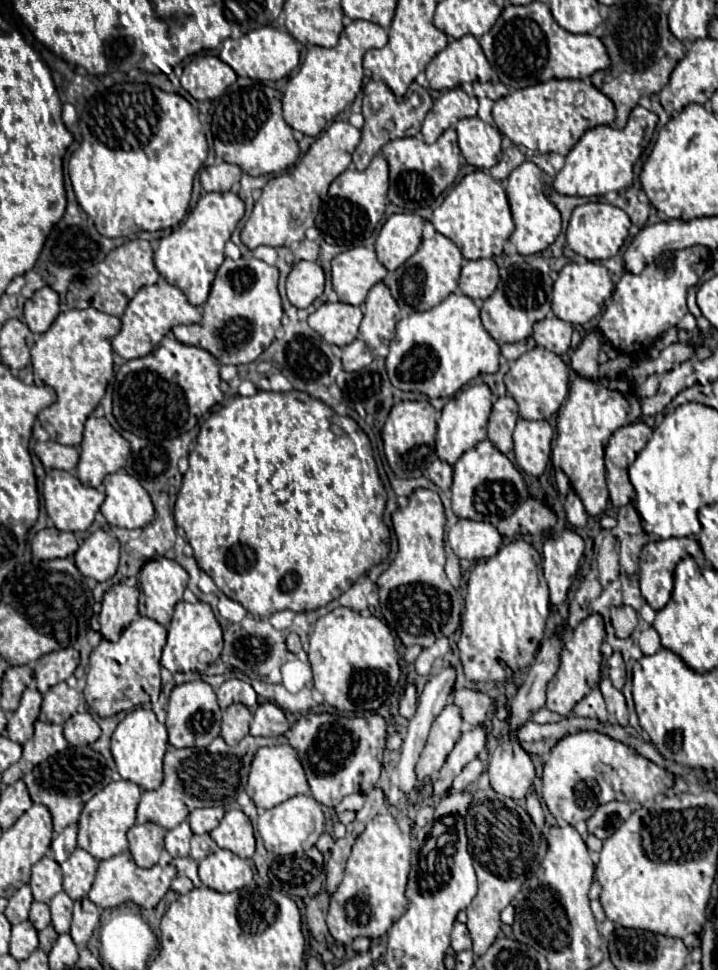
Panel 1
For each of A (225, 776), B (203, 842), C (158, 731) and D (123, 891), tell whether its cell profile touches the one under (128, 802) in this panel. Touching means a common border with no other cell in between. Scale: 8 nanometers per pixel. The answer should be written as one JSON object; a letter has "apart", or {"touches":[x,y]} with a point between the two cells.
{"A":{"touches":[136,808]},"B":"apart","C":{"touches":[127,780]},"D":{"touches":[114,855]}}

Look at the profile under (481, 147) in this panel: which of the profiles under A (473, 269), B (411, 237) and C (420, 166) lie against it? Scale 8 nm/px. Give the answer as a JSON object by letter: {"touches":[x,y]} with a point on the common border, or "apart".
{"A":"apart","B":"apart","C":{"touches":[457,142]}}

